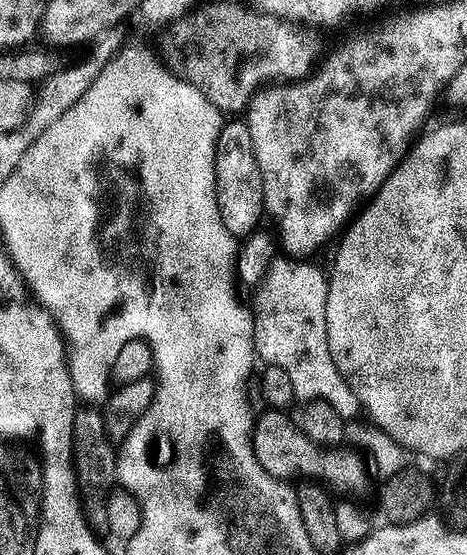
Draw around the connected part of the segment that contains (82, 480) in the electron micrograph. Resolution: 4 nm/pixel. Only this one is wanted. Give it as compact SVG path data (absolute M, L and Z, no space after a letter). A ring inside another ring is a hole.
M83 406L76 411L73 418L71 451L75 462L75 480L79 484L79 499L83 506L83 514L87 518L87 524L94 533L107 534L109 533L107 499L112 488L117 484L115 475L117 452L112 440L107 437L107 431L103 425L103 413L98 407Z

